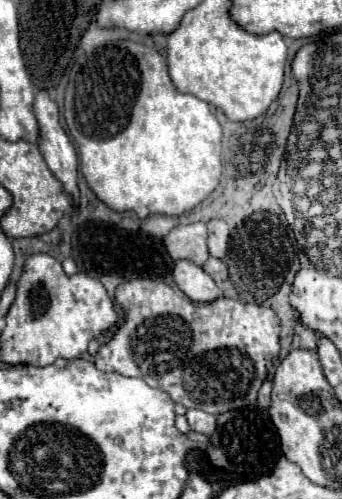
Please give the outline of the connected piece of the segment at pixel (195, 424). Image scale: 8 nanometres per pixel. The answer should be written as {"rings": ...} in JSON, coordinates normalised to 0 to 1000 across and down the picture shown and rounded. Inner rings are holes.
{"rings":[[[550,820],[544,836],[556,848],[556,860],[567,860],[579,868],[620,872],[632,864],[632,832],[614,832],[614,828],[585,824],[585,820]]]}

